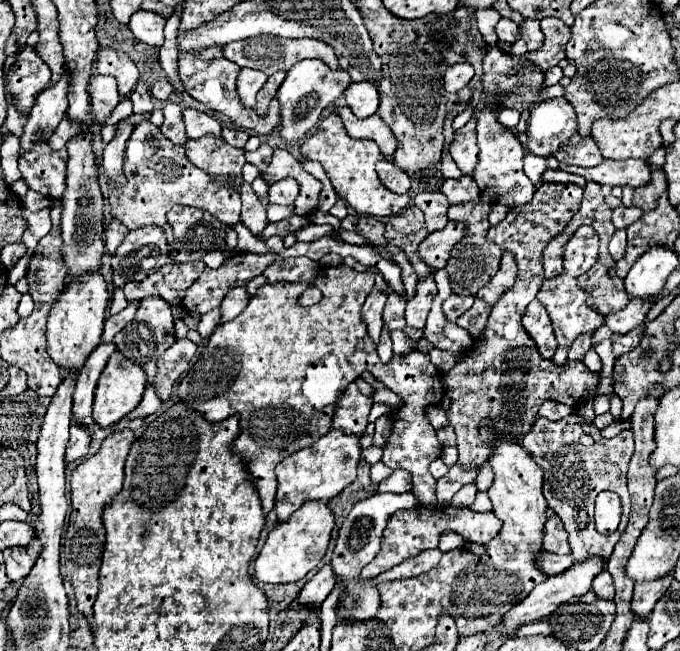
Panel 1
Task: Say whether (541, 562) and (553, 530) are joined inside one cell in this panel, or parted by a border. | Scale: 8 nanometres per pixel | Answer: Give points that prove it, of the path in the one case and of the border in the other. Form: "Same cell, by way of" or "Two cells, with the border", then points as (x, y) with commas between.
Two cells, with the border (543, 549), (548, 550), (548, 552), (553, 552), (554, 554), (559, 555), (566, 555), (571, 553)

